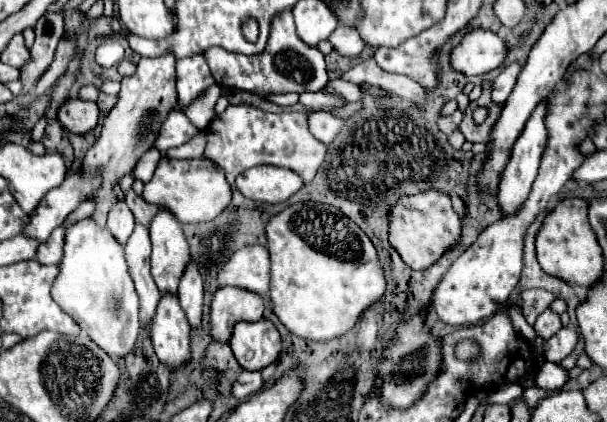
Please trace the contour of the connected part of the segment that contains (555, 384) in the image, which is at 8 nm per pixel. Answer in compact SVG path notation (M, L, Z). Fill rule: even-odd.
M544 363L542 369L538 369L536 379L534 379L534 387L546 389L546 391L556 391L560 389L564 383L568 381L568 371L558 367L556 363Z

